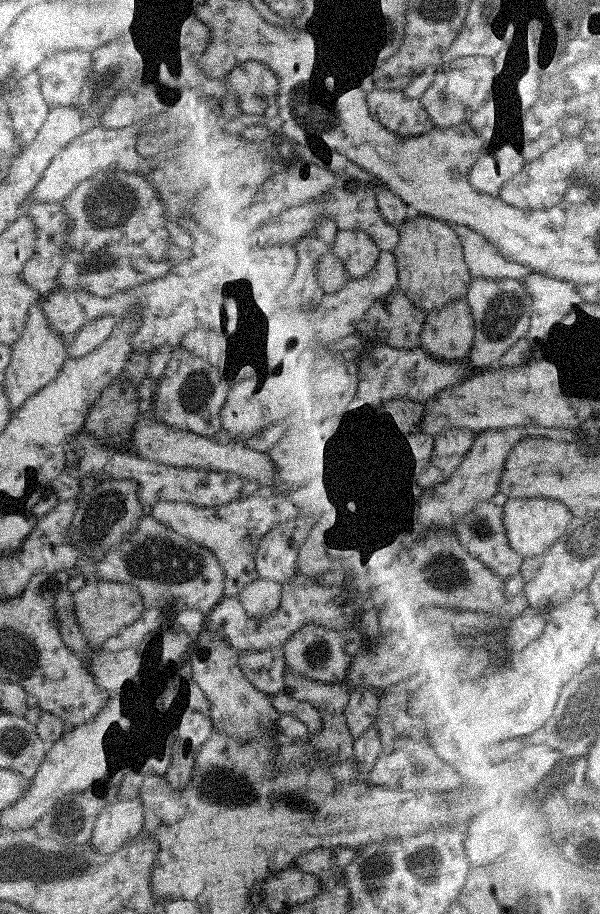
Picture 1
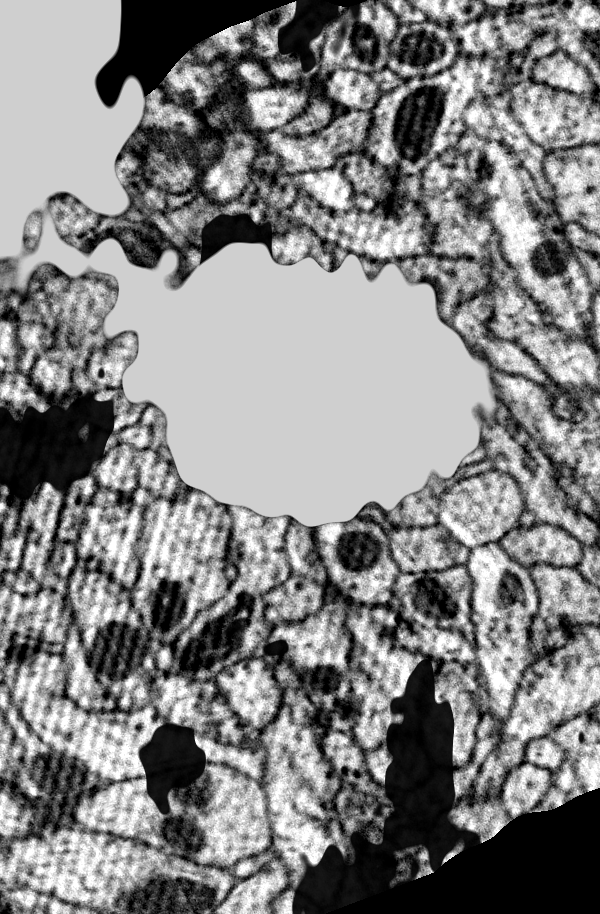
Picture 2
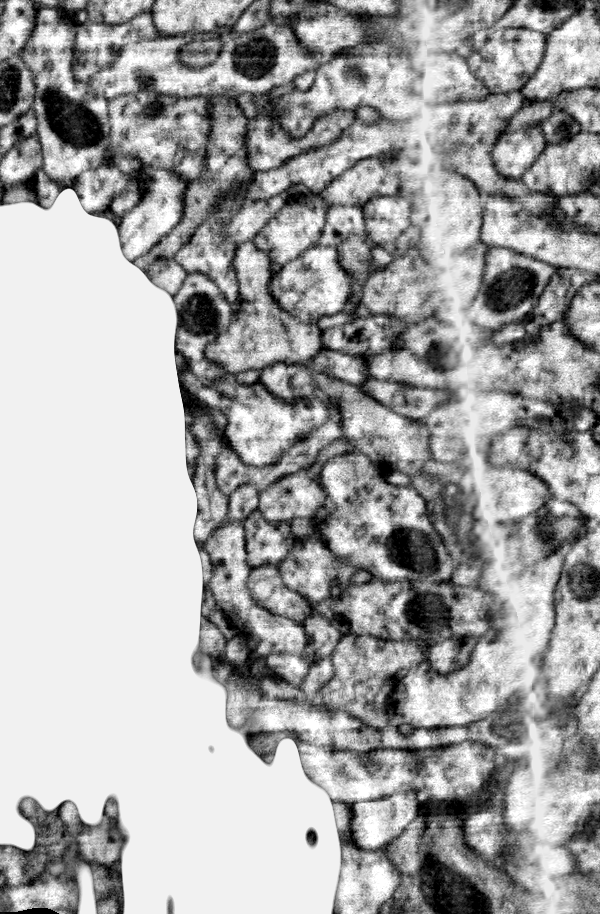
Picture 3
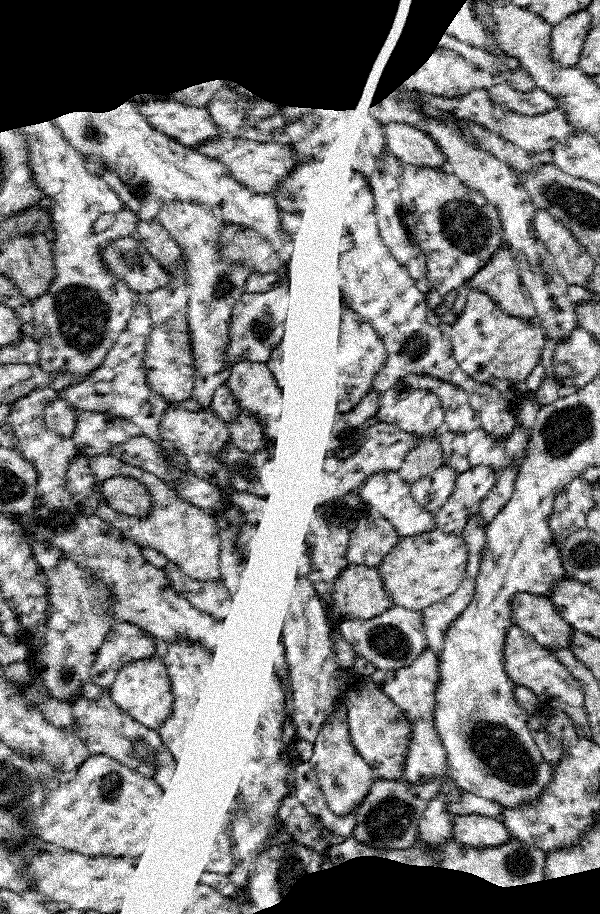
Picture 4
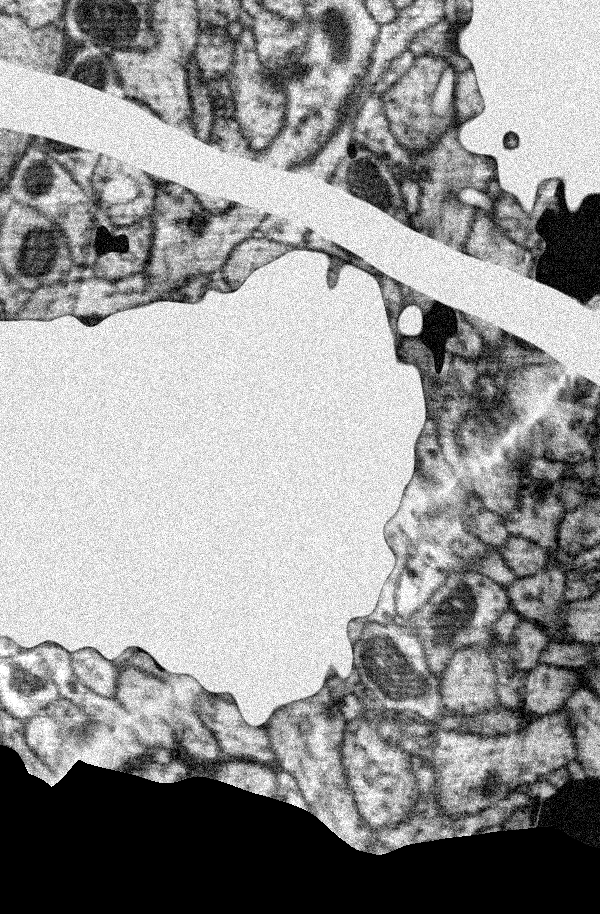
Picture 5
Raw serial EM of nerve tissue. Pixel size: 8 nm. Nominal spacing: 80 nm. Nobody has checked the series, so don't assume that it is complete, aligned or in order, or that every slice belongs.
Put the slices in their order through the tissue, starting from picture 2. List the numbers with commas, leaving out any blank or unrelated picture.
2, 3, 5, 1, 4

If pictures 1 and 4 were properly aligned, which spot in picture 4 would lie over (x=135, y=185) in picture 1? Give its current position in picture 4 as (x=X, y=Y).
(x=488, y=251)

